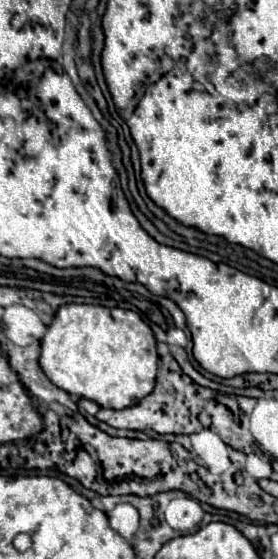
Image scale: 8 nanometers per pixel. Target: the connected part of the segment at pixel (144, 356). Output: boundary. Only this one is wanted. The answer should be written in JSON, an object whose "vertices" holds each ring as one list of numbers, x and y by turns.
{"vertices":[[67,303,57,309,53,323,47,327,41,339,41,355,39,367,49,377,53,385,71,393,73,397,85,397,95,401,99,407,105,409,125,409,131,403,139,403,143,395,149,395,155,387,157,375,157,361,159,355,155,351,155,337,153,331,135,311,125,309,109,309,103,305,81,305,81,303]]}

